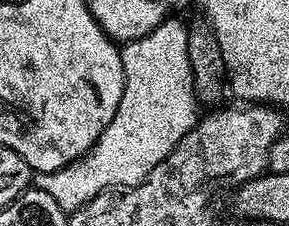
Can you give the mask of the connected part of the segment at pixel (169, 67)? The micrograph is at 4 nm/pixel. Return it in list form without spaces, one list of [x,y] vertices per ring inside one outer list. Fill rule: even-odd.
[[[166,18],[153,32],[122,47],[125,84],[121,104],[91,151],[59,170],[38,175],[38,189],[49,192],[62,210],[81,208],[107,190],[141,184],[195,125],[197,99],[191,85],[188,27],[177,19]]]

